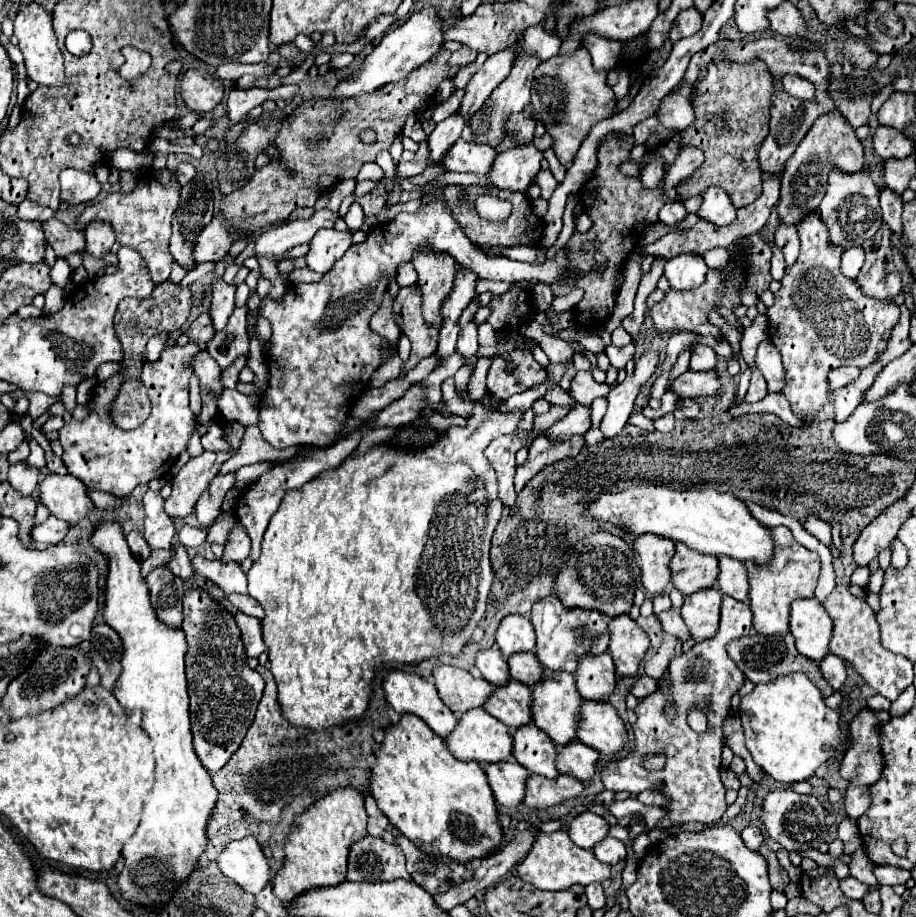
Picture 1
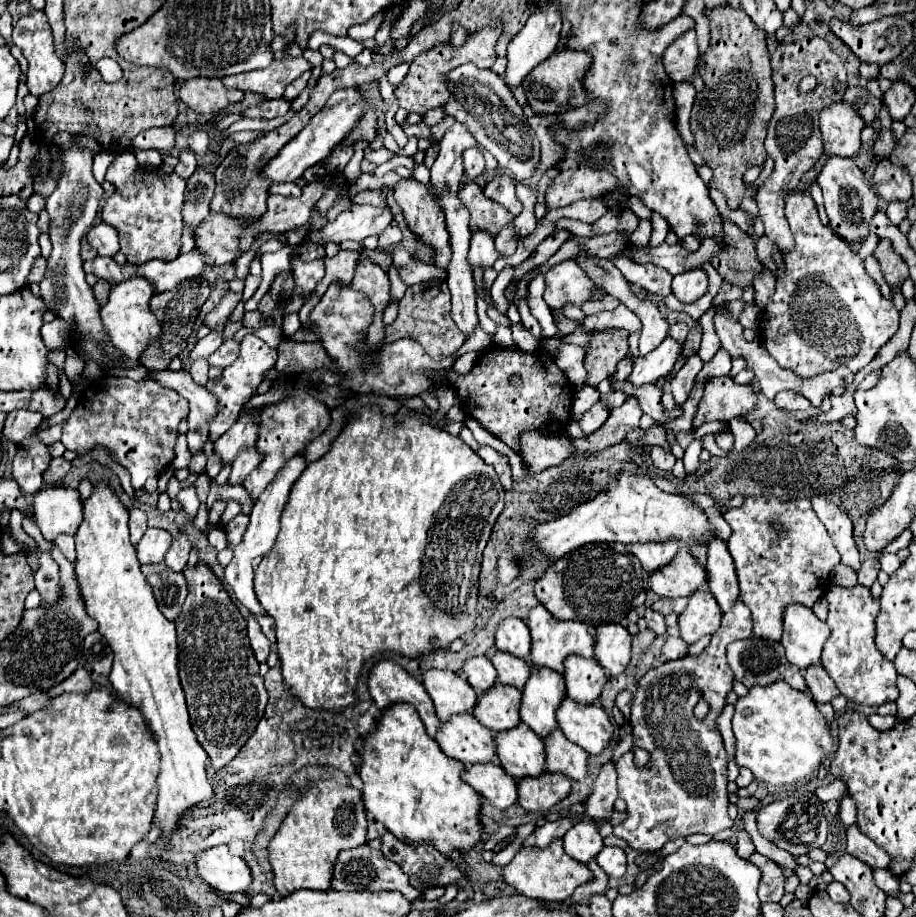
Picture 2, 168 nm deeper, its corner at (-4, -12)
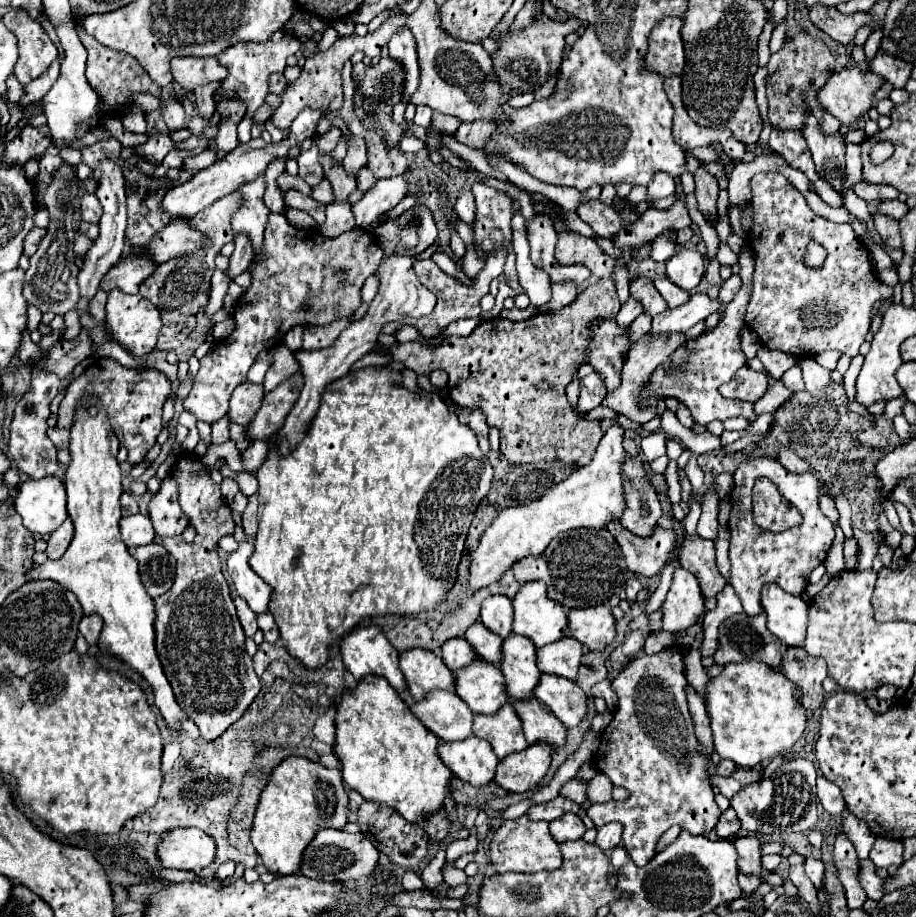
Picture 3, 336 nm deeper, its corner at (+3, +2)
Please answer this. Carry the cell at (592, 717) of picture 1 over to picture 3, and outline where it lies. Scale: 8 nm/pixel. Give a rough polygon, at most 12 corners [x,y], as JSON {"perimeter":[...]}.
{"perimeter":[[542,675],[534,693],[566,729],[588,713],[576,681]]}

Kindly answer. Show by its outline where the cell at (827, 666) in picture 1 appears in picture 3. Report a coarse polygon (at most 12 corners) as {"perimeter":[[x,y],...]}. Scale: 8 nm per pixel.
{"perimeter":[[788,647],[782,673],[808,711],[822,705],[826,663]]}

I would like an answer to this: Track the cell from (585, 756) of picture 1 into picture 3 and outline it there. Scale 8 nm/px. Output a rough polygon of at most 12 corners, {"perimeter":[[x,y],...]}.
{"perimeter":[[536,697],[514,705],[528,743],[566,745],[566,727]]}

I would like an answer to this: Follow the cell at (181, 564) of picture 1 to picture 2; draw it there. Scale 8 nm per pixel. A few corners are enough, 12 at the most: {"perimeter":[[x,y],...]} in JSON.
{"perimeter":[[185,529],[173,537],[165,563],[173,571],[183,571],[191,543]]}

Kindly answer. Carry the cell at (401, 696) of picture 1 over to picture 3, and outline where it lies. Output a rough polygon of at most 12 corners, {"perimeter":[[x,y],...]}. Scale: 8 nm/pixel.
{"perimeter":[[376,625],[342,641],[346,669],[360,681],[384,677],[408,705],[400,655]]}

